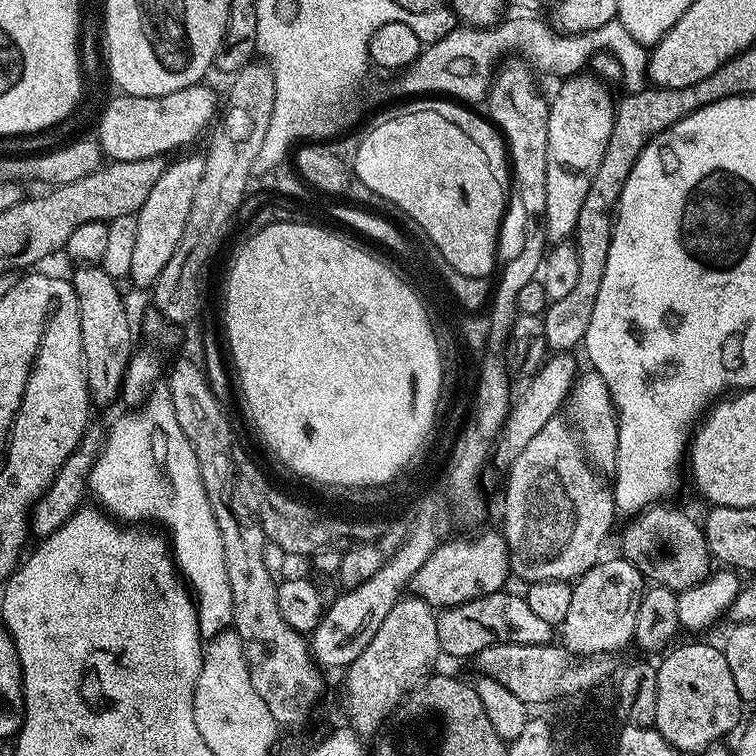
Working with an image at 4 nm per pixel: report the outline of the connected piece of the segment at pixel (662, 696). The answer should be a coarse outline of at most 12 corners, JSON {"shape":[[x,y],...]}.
{"shape":[[717,645],[659,661],[654,727],[703,754],[741,727],[742,701]]}

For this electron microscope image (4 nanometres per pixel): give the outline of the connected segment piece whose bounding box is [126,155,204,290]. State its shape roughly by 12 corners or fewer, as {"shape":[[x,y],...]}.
{"shape":[[204,161],[165,167],[136,218],[126,272],[151,289],[170,262]]}

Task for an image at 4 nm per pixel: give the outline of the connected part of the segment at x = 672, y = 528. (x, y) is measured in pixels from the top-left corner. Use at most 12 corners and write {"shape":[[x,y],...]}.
{"shape":[[668,506],[637,515],[623,559],[674,593],[714,572],[703,527]]}

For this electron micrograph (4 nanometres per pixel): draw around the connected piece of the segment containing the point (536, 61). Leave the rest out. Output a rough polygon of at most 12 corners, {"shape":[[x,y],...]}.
{"shape":[[534,14],[485,28],[484,72],[518,54],[558,80],[596,52],[629,92],[647,87],[649,51],[619,20],[560,33]]}

